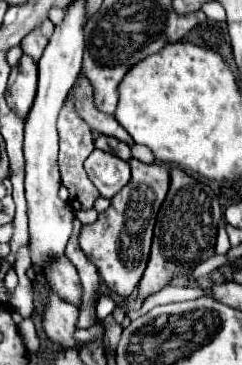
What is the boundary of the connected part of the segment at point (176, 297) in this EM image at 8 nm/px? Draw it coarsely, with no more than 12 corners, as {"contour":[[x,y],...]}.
{"contour":[[168,285],[149,296],[138,311],[135,320],[157,305],[194,300],[205,295],[202,288]]}

